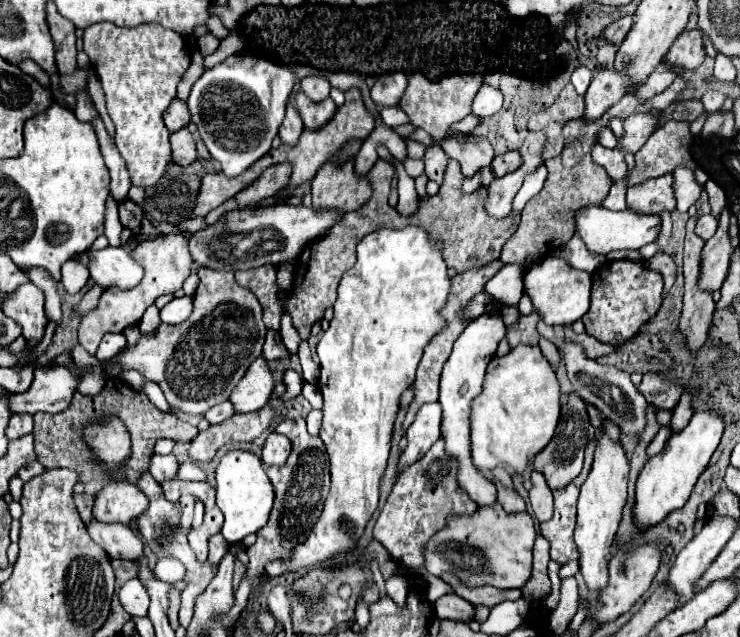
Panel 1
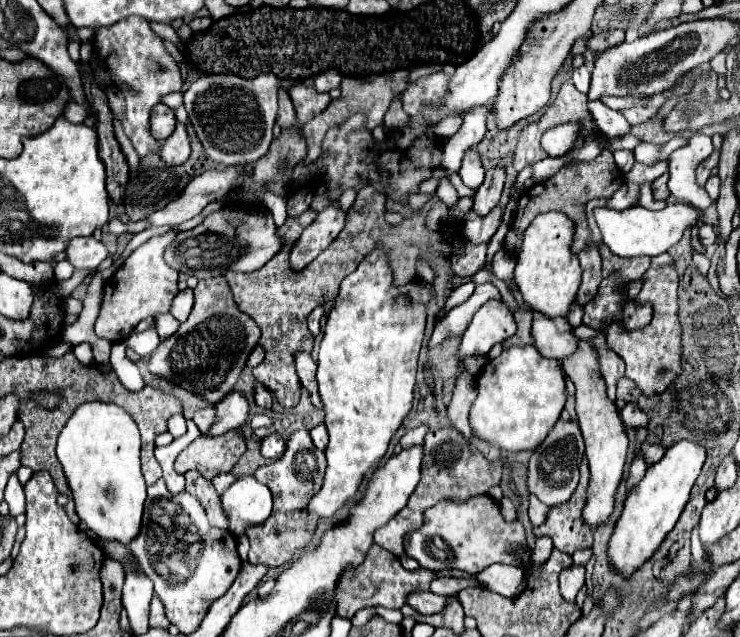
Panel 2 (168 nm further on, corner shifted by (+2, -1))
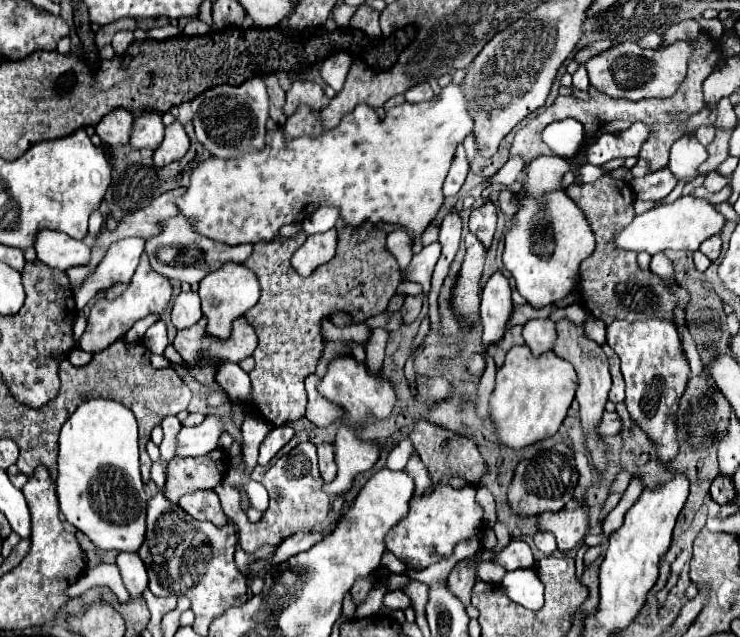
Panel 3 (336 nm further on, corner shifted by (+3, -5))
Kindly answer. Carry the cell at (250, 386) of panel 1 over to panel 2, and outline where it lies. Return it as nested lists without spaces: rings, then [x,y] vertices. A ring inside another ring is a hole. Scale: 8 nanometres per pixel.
[[[230,392],[222,402],[216,404],[216,410],[218,410],[216,422],[208,430],[210,436],[218,436],[218,434],[224,434],[232,428],[244,426],[248,412],[250,412],[250,402],[248,402],[246,394]]]

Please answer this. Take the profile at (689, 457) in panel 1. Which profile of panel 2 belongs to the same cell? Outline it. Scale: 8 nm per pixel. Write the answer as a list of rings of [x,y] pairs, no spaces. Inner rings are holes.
[[[684,438],[670,446],[664,458],[652,464],[646,470],[646,476],[638,482],[638,486],[630,490],[624,504],[624,512],[616,522],[608,548],[608,560],[622,576],[630,576],[636,568],[640,568],[646,562],[646,558],[650,558],[656,552],[666,534],[674,528],[690,498],[690,490],[702,470],[704,460],[706,448],[698,442],[690,442]]]

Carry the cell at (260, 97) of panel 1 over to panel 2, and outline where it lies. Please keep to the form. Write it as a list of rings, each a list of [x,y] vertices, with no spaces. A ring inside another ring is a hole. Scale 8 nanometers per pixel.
[[[204,74],[184,92],[188,118],[208,158],[222,166],[254,164],[272,142],[272,128],[278,112],[280,80],[274,74],[260,74],[254,80],[234,74]]]

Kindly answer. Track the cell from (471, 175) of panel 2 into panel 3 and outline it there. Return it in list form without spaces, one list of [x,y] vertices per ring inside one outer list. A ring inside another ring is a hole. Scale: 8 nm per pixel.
[[[521,156],[510,157],[504,166],[491,178],[490,184],[510,185],[521,178],[524,163]]]

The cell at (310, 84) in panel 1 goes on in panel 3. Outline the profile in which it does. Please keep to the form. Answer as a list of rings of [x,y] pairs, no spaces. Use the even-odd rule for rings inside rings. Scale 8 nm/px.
[[[337,52],[337,54],[329,56],[321,68],[321,76],[323,76],[325,84],[331,86],[335,92],[339,92],[343,88],[351,62],[353,62],[353,58],[349,58],[349,54],[345,54],[345,52]]]

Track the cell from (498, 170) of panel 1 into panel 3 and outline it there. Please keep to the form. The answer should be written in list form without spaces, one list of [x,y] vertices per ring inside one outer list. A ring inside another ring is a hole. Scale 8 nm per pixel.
[[[487,200],[481,208],[471,212],[469,232],[475,234],[481,240],[481,244],[489,250],[491,240],[493,240],[493,232],[495,232],[495,224],[497,224],[497,208]]]

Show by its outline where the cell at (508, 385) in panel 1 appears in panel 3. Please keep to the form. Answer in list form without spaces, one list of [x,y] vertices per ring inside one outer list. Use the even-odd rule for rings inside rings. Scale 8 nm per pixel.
[[[513,346],[497,372],[495,392],[489,400],[489,414],[495,422],[499,440],[511,448],[523,448],[551,438],[565,420],[575,390],[577,374],[569,362],[557,358],[553,352],[533,356],[529,346]]]

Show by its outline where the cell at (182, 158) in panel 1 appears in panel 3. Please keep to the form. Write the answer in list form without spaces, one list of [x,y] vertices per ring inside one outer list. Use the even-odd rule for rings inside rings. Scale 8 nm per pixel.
[[[175,120],[165,128],[165,138],[155,150],[153,162],[155,166],[167,166],[175,160],[181,160],[187,150],[189,150],[189,138],[185,134],[185,128],[181,126],[179,120]]]

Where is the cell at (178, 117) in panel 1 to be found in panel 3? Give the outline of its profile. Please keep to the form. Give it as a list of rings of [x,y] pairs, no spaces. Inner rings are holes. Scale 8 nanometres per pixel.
[[[137,114],[133,120],[129,144],[135,150],[141,150],[141,148],[155,150],[163,140],[163,132],[165,132],[165,126],[159,114]]]

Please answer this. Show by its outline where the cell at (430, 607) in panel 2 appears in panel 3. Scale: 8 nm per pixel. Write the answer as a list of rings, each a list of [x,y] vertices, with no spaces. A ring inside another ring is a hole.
[[[389,590],[383,596],[383,606],[391,608],[391,610],[405,610],[405,608],[411,606],[411,602],[401,590]]]

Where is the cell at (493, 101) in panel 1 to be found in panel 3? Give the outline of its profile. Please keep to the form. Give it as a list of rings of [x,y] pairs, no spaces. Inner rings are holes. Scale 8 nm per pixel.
[[[459,146],[457,152],[455,152],[451,170],[449,170],[447,178],[445,178],[445,186],[443,186],[445,196],[455,196],[461,190],[467,172],[469,172],[469,164],[467,164],[467,156],[465,156],[465,148]]]

